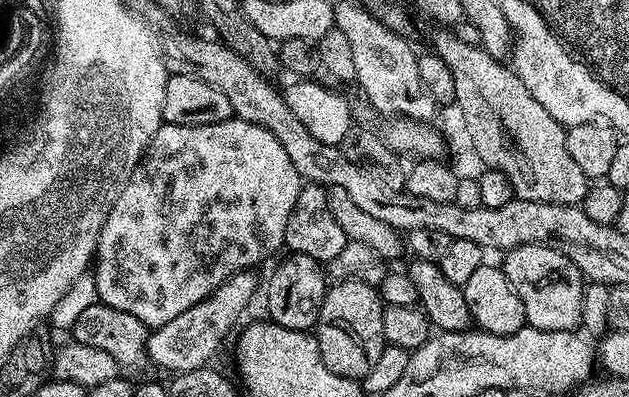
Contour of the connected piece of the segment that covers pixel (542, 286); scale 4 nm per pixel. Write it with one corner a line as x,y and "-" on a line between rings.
526,244
511,249
502,257
501,267
509,286
517,290
517,298
525,306
525,318
532,328
574,332
582,318
582,296
585,277
565,254
544,244

